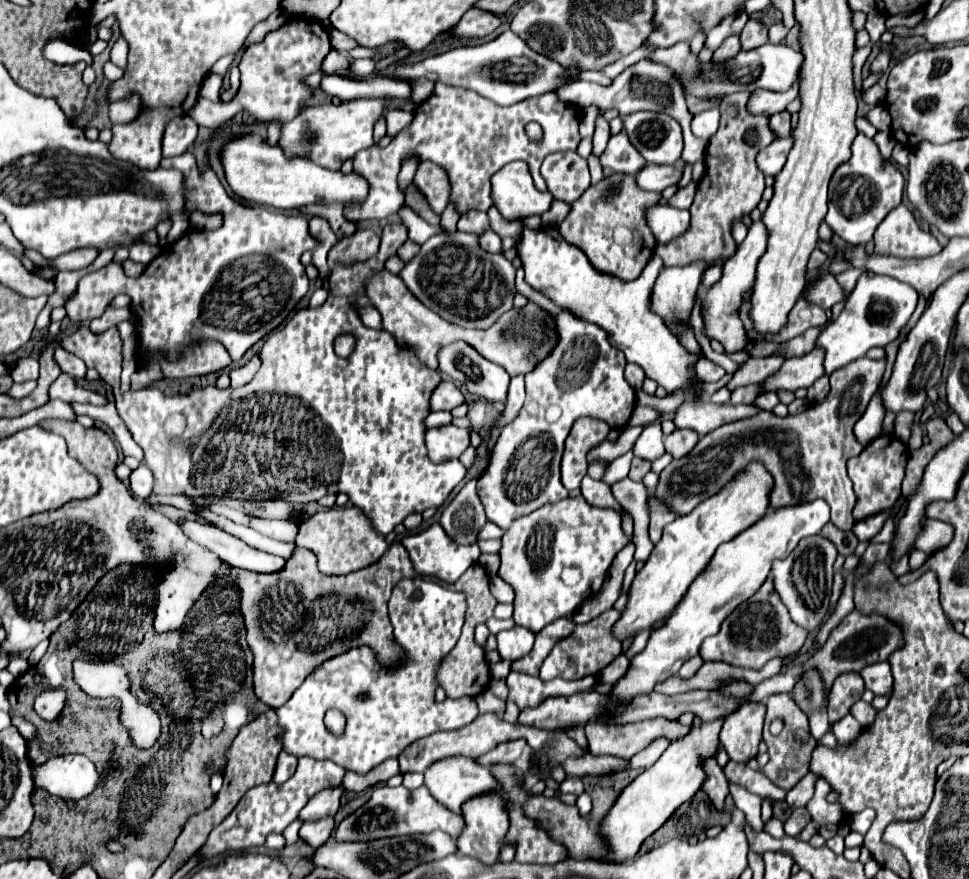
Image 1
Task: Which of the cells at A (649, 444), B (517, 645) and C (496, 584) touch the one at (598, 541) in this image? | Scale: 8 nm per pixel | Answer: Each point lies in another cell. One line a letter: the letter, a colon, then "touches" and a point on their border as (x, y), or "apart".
A: apart
B: touches (526, 627)
C: touches (509, 585)

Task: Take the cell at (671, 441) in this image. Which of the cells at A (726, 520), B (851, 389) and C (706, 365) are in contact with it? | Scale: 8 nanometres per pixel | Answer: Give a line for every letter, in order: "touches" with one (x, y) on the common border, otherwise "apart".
A: apart
B: touches (690, 451)
C: apart

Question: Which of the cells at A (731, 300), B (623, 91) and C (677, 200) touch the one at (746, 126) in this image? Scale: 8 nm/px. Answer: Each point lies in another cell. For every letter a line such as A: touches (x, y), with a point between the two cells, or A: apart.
A: touches (730, 257)
B: touches (705, 150)
C: touches (694, 197)

